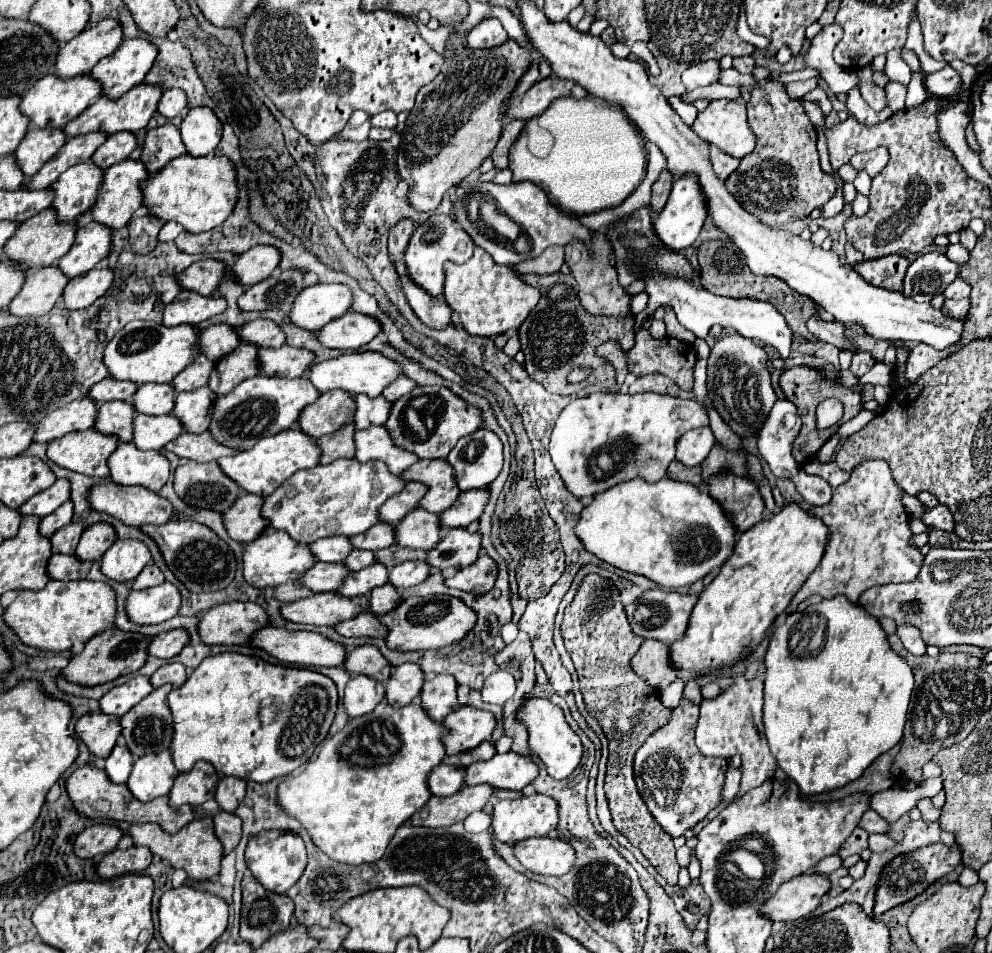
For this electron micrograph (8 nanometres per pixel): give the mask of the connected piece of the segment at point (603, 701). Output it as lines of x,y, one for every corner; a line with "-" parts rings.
597,574
585,578
577,590
575,600
565,610
561,624
565,648
579,674
579,686
587,712
599,722
603,734
609,740
609,762
605,776
605,794
609,800
609,810
613,814
615,828
627,836
627,840
637,846
651,866
667,880
667,884
677,884
679,864
675,860
673,838
655,824
655,818
641,800
635,778
633,778
633,756
641,744
667,724
671,710
661,706
659,692
651,688
645,680
639,680
631,672
629,660
637,652
643,638
635,636
627,624
623,604
619,600
619,590
611,580
603,580

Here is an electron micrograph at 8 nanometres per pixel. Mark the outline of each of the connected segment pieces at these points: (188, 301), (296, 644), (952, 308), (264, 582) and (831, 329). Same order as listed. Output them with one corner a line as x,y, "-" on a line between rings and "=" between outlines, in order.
181,290
177,298
165,306
163,310
163,324
165,326
179,326
179,324
199,324
223,312
227,302
221,296
201,296
191,290
=
273,626
257,630
255,636
251,636
249,646
265,650
267,654
275,656
279,662
297,664
297,666
303,666
303,668
309,668
309,666
339,666
339,664
343,664
343,656
345,656
345,648
341,644
337,644
337,642
317,634
317,632
291,632
291,630
273,628
=
963,298
963,300
945,300
945,304
943,304
943,312
951,314
951,316
959,316
959,318
965,318
969,308
971,308
971,300
969,298
=
265,528
261,536
253,542
249,542
243,550
243,578
255,588
273,588
285,582
297,582
307,568
315,564
315,558
311,556
307,544
299,544
287,536
283,530
273,530
=
809,318
807,328
811,334
819,336
823,342
827,342
839,350
851,350
851,352
859,350
859,346
845,336
845,326
841,326
837,322
823,322
817,318

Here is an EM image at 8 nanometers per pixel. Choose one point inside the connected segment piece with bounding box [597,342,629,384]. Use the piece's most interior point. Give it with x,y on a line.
610,350

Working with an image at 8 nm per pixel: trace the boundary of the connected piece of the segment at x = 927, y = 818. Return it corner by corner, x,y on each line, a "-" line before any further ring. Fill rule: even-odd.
921,799
917,808
921,810
921,818
925,822
934,822
939,820
941,810
936,809
935,806
933,806
931,799

